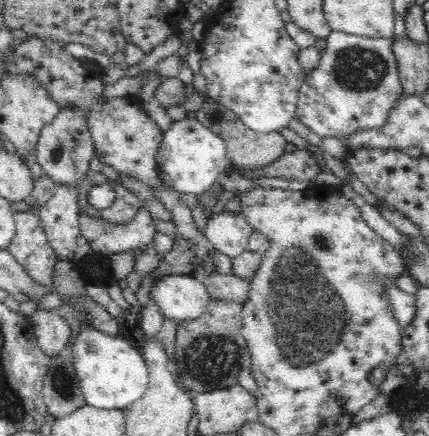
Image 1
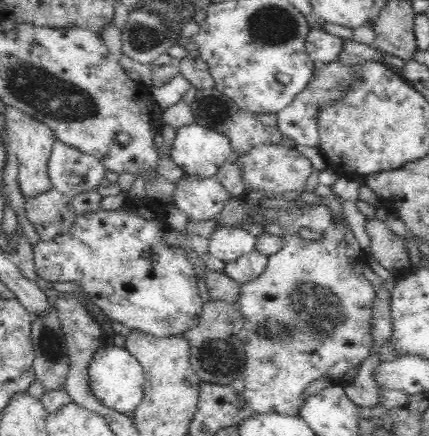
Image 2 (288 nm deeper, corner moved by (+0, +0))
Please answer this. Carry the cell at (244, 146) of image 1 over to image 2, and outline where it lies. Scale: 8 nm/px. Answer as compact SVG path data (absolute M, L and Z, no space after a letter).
M216 88L214 90L198 90L196 100L192 102L192 110L196 116L196 124L208 126L212 130L220 130L222 134L226 134L230 138L234 154L244 154L260 144L278 144L282 138L282 132L278 126L268 126L266 122L260 122L250 112L238 108L232 98L228 98L224 92L216 90Z

